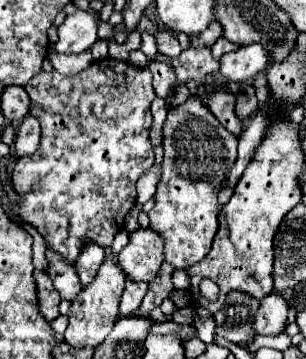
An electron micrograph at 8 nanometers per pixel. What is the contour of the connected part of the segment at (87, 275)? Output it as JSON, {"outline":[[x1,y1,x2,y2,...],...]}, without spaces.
{"outline":[[91,243,91,245,85,247,85,251,81,251,81,257,77,259,75,269,77,269,77,275,83,283,83,287,87,287,95,279,97,269,101,267,103,259,105,259,105,251,99,245]]}

